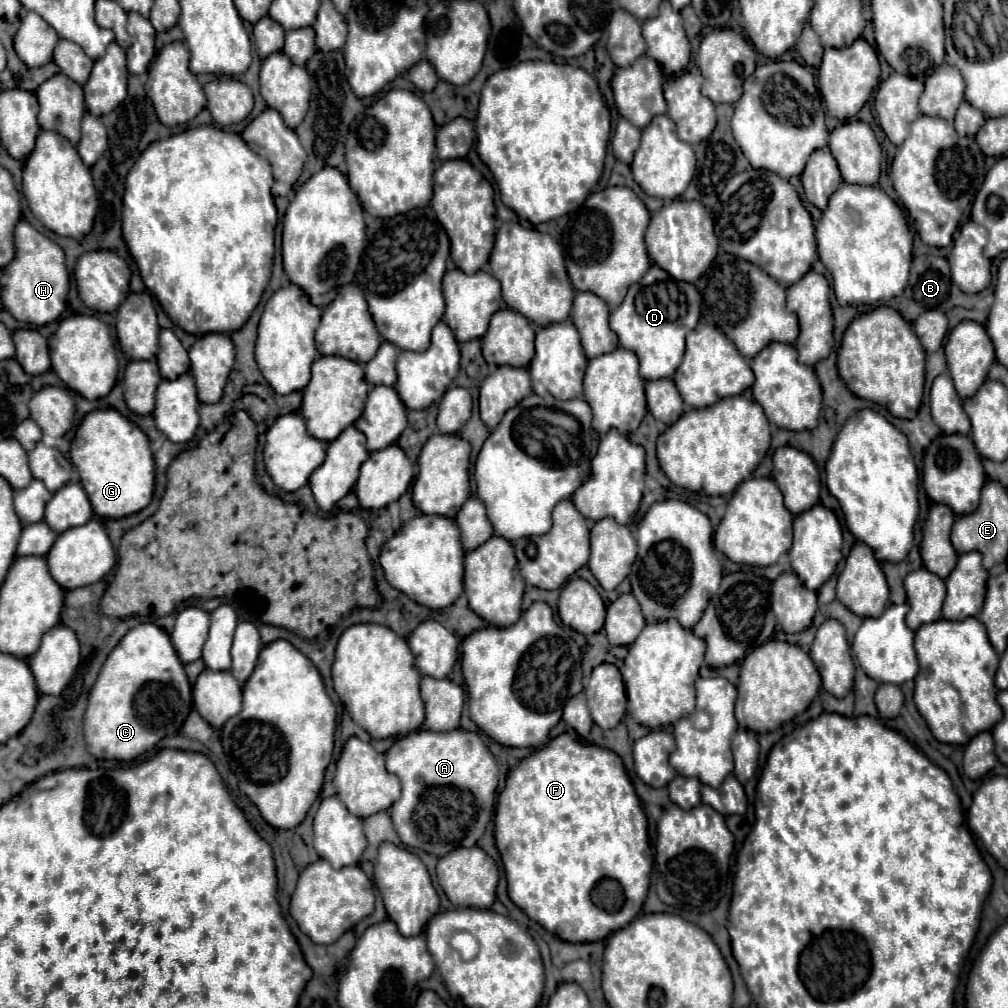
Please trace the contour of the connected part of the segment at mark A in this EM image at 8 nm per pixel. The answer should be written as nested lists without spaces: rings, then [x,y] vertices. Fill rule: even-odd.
[[[419,729],[405,737],[399,737],[393,747],[385,753],[385,759],[387,771],[395,773],[401,781],[401,797],[393,803],[389,815],[405,845],[443,857],[453,849],[473,847],[477,843],[477,839],[483,835],[487,823],[493,817],[499,775],[495,757],[477,733],[463,729],[455,729],[453,733],[429,733],[427,729]]]

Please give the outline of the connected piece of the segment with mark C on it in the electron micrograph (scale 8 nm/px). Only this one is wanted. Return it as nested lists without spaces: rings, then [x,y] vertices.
[[[153,623],[133,627],[109,653],[89,693],[83,717],[87,751],[95,759],[133,761],[163,737],[179,733],[191,711],[191,685],[167,631]]]

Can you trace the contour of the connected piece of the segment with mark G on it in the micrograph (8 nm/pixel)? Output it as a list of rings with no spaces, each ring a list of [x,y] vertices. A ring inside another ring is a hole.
[[[95,409],[85,415],[71,443],[71,463],[79,471],[95,515],[121,519],[145,509],[155,491],[155,463],[147,435],[117,409]]]

